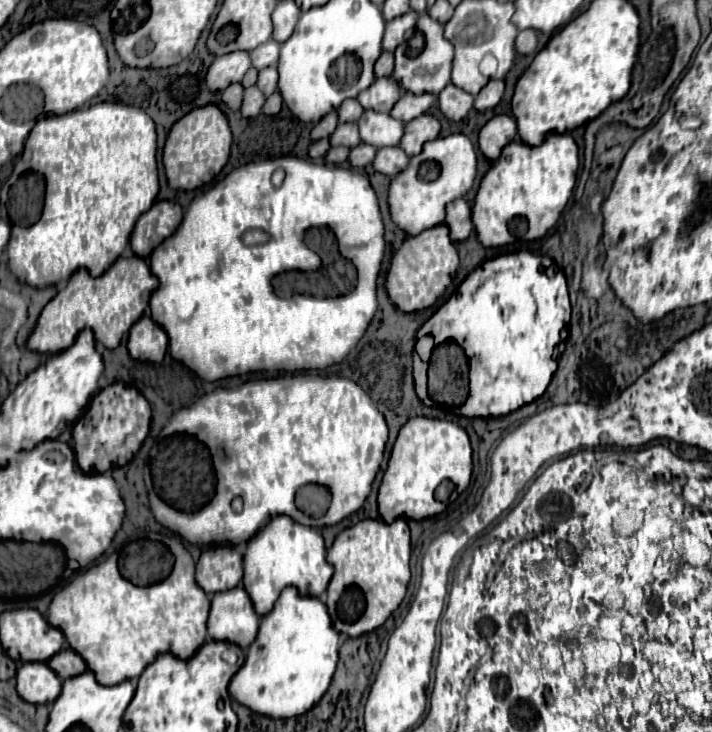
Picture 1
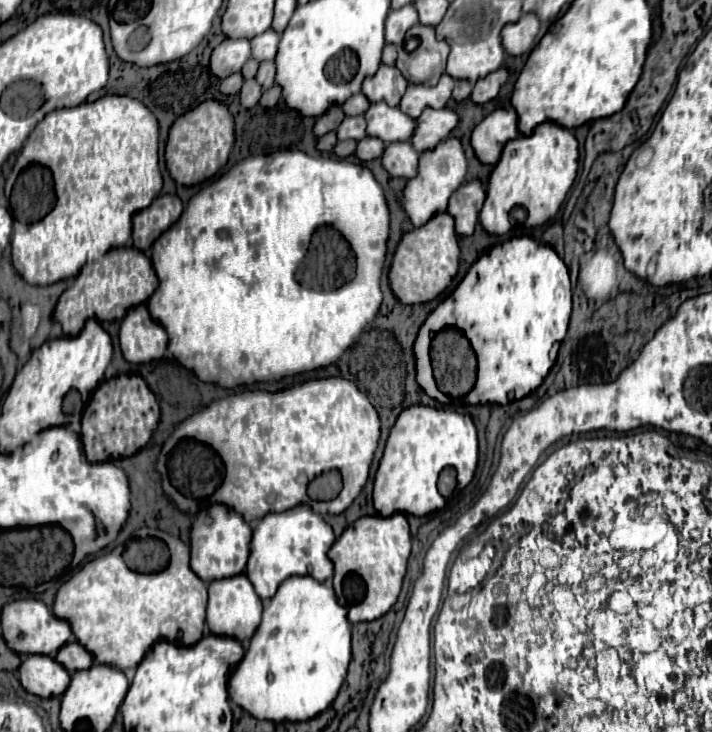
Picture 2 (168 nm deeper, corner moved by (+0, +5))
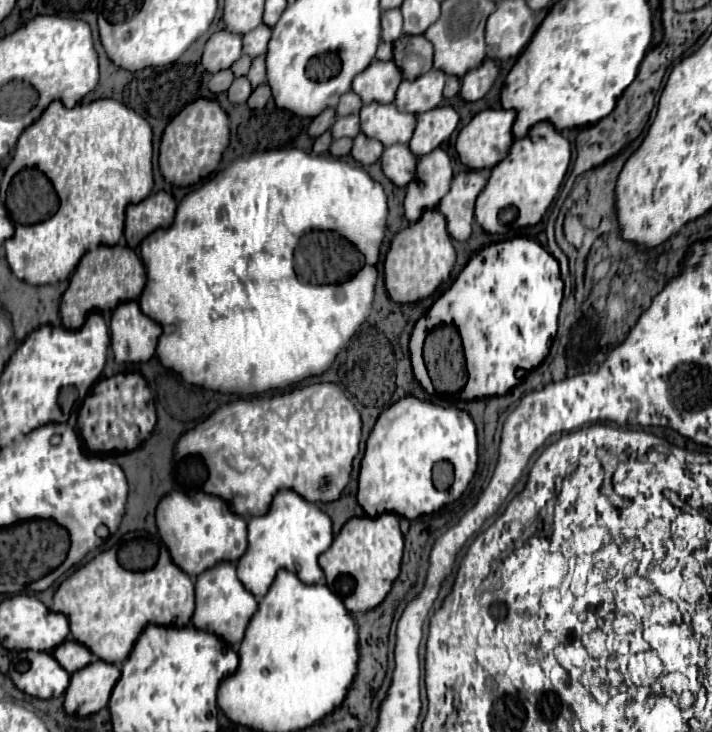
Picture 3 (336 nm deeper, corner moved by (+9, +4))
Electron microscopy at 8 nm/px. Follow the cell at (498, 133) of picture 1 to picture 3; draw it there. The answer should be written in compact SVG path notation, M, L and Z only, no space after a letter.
M483 110L483 112L479 112L467 126L461 128L461 132L457 136L455 148L459 152L461 162L473 170L493 168L499 160L503 160L507 156L507 152L511 148L513 122L515 122L513 110Z

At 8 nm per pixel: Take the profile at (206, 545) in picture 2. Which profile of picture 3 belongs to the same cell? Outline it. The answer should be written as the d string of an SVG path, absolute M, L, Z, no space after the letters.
M173 492L157 506L157 528L167 544L173 562L191 578L213 568L217 562L237 562L247 550L247 524L241 516L233 514L217 496L195 494L193 498L183 492Z

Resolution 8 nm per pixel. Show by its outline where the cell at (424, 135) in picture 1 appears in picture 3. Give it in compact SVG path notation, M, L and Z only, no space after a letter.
M437 106L429 112L417 114L417 128L409 142L411 152L419 158L435 150L457 128L459 114L451 106Z

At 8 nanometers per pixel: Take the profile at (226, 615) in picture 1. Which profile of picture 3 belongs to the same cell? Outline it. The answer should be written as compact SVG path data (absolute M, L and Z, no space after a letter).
M233 562L215 564L213 568L205 570L201 576L197 576L195 602L197 602L195 614L193 614L195 628L201 628L205 632L213 632L215 636L221 636L229 644L239 644L243 640L245 628L257 610L257 600L239 582Z

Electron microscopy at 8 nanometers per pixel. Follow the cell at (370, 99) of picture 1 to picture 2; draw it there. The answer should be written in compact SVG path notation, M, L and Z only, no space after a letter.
M384 63L372 77L366 77L366 83L362 83L362 91L370 99L370 103L384 101L388 105L398 105L406 87L408 81L404 79L404 75L396 67Z

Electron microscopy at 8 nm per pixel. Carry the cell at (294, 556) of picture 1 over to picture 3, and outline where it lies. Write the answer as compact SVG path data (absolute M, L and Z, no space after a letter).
M287 488L279 490L275 494L275 498L273 498L269 514L249 520L249 548L247 548L245 556L241 556L241 560L237 562L237 576L245 584L245 588L249 592L253 592L255 598L263 598L265 596L265 592L269 590L277 570L281 570L281 568L285 568L289 572L297 572L297 576L305 584L317 584L323 578L323 570L321 570L317 558L319 558L321 552L325 552L331 546L331 542L333 542L331 518L327 514L323 514L315 504L309 504L301 496L297 496L297 492L287 490Z

